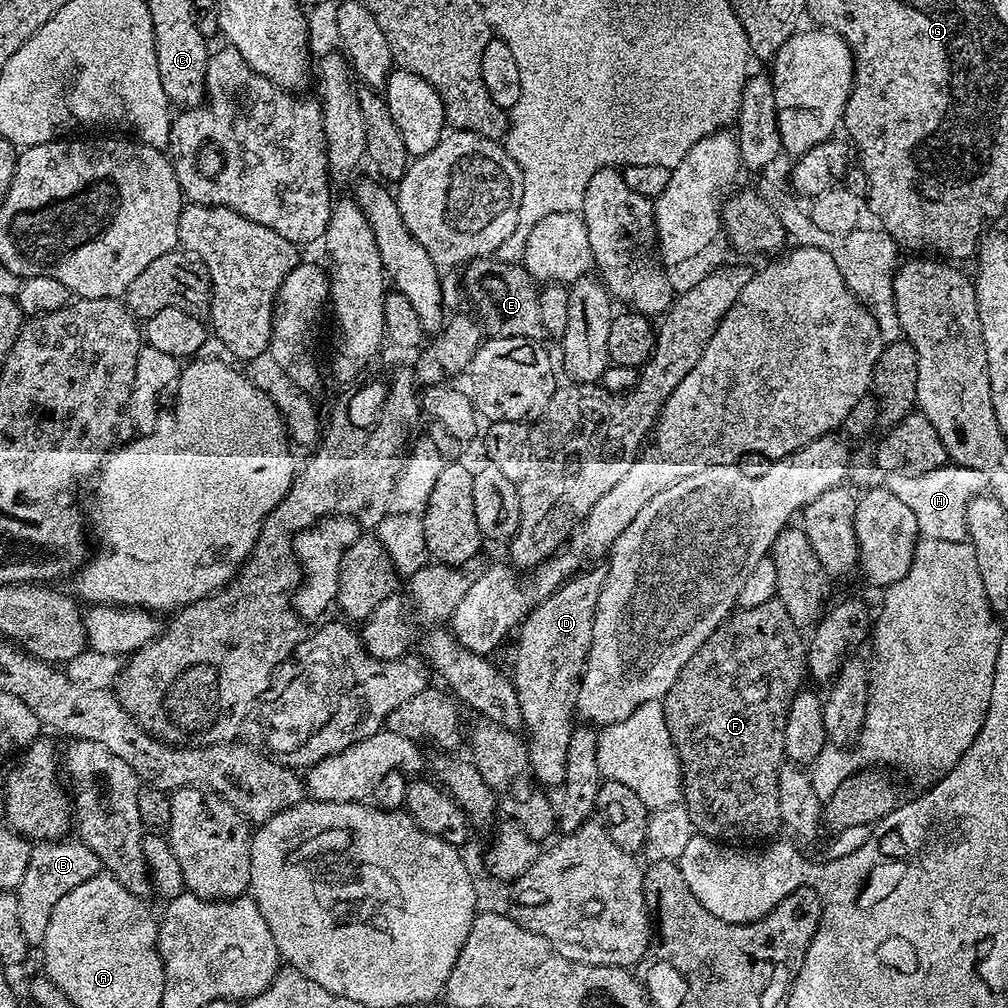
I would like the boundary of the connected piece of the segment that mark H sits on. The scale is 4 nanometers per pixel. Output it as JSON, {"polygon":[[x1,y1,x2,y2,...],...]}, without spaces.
{"polygon":[[947,463,926,474,902,474,889,472,883,477,883,487,895,494,918,518,918,530,925,540,958,542,967,537,966,510,971,500,985,491,986,481,978,470,970,470,961,464]]}

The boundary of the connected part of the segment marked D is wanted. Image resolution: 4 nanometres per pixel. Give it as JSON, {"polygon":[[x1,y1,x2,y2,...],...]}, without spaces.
{"polygon":[[592,566,577,572,571,580,565,580,559,590,536,605,518,629,520,641,516,644,516,669,510,673,510,679,516,687,518,706,522,706,523,731,528,732,528,736,526,735,528,767,531,775,536,775,536,780,540,784,560,786,564,783,567,746,574,729,576,685,580,683,580,674,584,671,584,659,588,657,590,650,596,603,598,594,602,594,604,574,605,569,600,566]]}

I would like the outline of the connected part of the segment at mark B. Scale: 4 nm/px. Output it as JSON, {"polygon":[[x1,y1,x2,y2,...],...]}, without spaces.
{"polygon":[[61,838,33,843,26,874,14,889,18,898,19,923,28,945,43,945,46,925,50,922,50,914,54,914,54,906,58,906,58,901,70,894,70,890,82,886,82,882,90,882,90,878,101,875,101,872,98,854,94,854,90,846,81,844,79,839]]}

